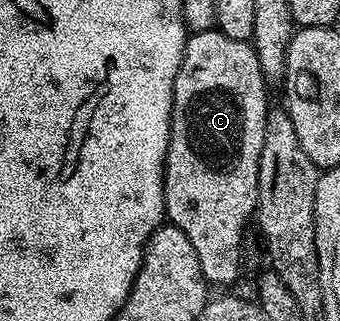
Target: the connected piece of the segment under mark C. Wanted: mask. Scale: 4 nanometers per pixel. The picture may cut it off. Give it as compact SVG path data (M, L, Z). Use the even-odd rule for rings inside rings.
M218 28L203 33L190 33L186 38L186 50L174 80L174 98L170 112L170 142L166 152L166 170L164 171L164 203L169 224L180 227L188 239L192 239L192 247L196 247L196 259L200 259L200 271L204 271L207 282L214 285L230 285L242 273L242 236L246 233L246 224L251 224L258 208L258 176L260 175L260 151L264 151L264 123L266 122L266 76L260 71L260 59L256 59L256 51L249 41L228 39Z

